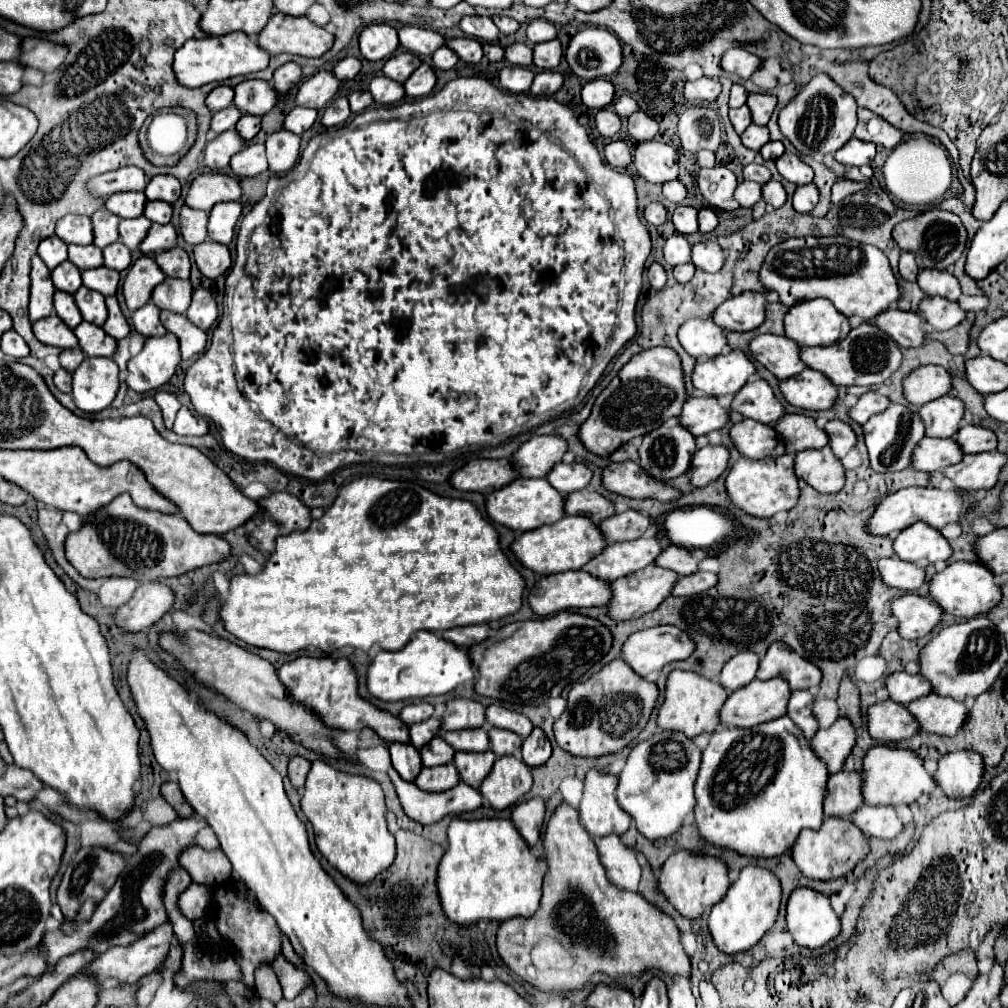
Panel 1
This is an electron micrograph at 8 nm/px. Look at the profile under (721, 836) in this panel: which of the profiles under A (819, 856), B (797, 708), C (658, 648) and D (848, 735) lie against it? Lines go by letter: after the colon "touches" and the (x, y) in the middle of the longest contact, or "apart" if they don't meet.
A: touches (804, 829)
B: touches (797, 727)
C: apart
D: touches (818, 757)

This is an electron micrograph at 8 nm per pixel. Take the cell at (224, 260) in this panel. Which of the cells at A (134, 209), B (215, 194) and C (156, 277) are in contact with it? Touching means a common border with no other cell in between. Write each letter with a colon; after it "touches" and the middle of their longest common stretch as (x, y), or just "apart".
A: apart
B: apart
C: apart

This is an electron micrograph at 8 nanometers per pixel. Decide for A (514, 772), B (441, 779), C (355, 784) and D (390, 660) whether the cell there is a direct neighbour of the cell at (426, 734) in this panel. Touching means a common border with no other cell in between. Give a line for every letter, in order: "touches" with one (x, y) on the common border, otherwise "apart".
A: apart
B: apart
C: apart
D: apart

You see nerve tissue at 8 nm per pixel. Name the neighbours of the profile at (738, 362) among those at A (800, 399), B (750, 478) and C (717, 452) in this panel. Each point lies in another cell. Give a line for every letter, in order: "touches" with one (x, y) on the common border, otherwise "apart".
A: apart
B: apart
C: apart

